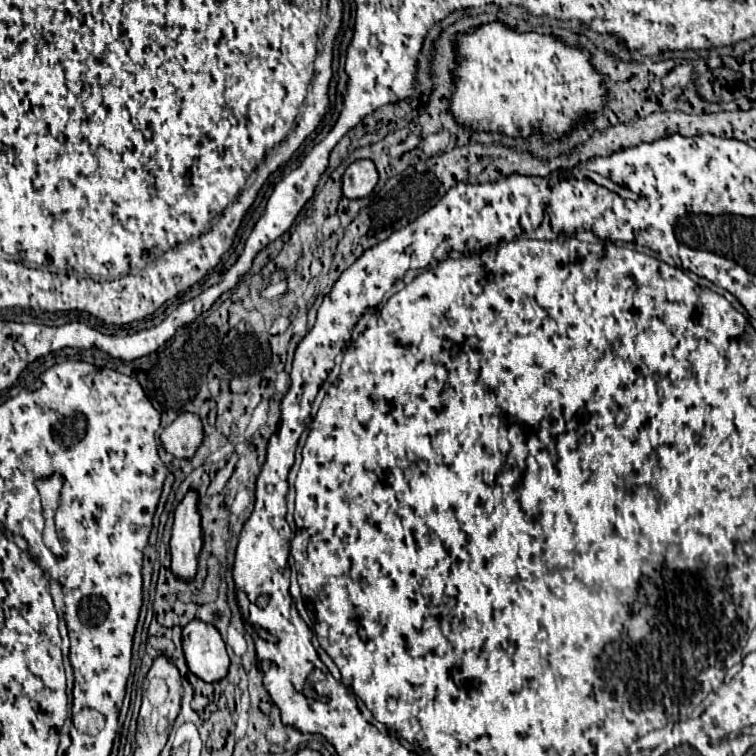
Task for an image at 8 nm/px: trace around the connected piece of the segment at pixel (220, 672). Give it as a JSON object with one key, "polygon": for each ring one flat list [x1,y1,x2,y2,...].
{"polygon":[[192,620,182,632,184,656,192,674,204,682,218,682,228,674,230,658,220,632,206,622]]}

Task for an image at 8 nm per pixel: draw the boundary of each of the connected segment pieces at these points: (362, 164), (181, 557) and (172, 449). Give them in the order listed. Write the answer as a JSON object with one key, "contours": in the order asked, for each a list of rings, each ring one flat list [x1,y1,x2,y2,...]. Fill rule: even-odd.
{"contours":[[[356,160,352,162,344,176,342,176,342,184,344,184,344,196,346,198,366,198,374,186,378,182,378,172,372,160]],[[188,492,174,512,172,526,172,572,182,580,192,580,198,568,198,554,202,548,202,526,198,514,198,494]],[[182,412,160,434,164,450,176,458,192,458,198,446,202,444,202,438,204,438,202,422,196,414,190,412]]]}

